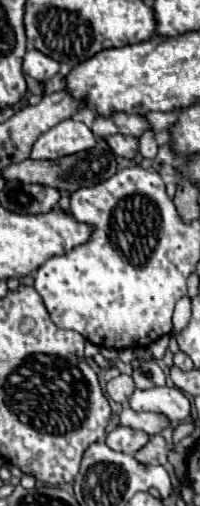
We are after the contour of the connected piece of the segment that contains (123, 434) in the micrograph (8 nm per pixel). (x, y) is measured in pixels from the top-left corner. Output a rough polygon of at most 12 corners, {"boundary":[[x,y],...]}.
{"boundary":[[117,426],[107,434],[107,446],[135,454],[149,442],[141,430]]}

